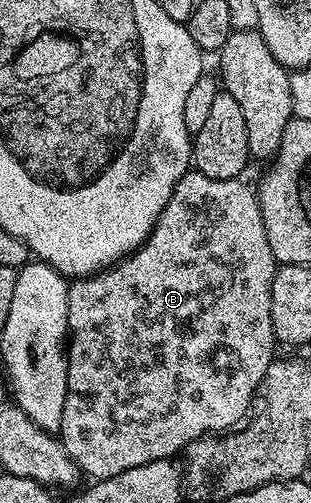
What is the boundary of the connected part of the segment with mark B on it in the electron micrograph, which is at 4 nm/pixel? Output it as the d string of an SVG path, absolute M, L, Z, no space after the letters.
M197 169L186 172L176 185L168 205L160 213L152 233L142 246L118 260L113 267L98 271L95 275L78 277L68 289L68 389L62 414L60 438L68 457L83 476L91 475L97 481L116 477L124 469L136 469L136 465L148 465L148 461L160 461L185 452L189 443L205 435L225 433L237 428L247 418L246 410L255 402L260 381L268 373L268 365L276 357L276 340L272 325L272 281L280 264L274 260L268 246L268 233L264 233L264 217L260 217L260 205L253 186L237 179L213 179L204 177Z

